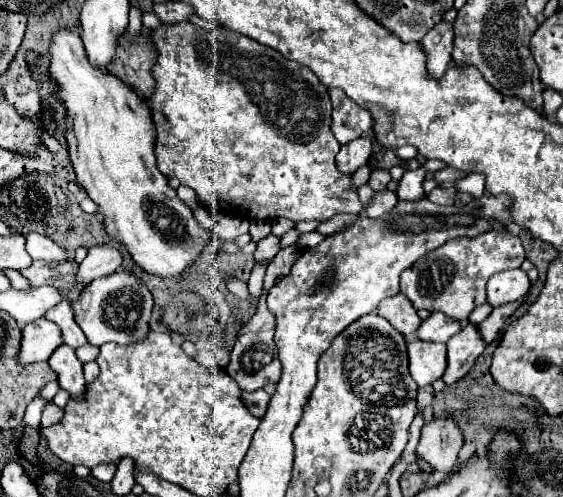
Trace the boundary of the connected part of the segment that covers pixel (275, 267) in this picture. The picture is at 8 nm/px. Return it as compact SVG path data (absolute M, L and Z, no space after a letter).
M289 245L289 247L281 249L275 255L275 259L269 263L269 267L267 267L263 289L271 289L271 285L275 285L275 281L281 277L281 273L287 273L289 267L293 267L293 263L299 257L299 253L301 253L299 245Z

